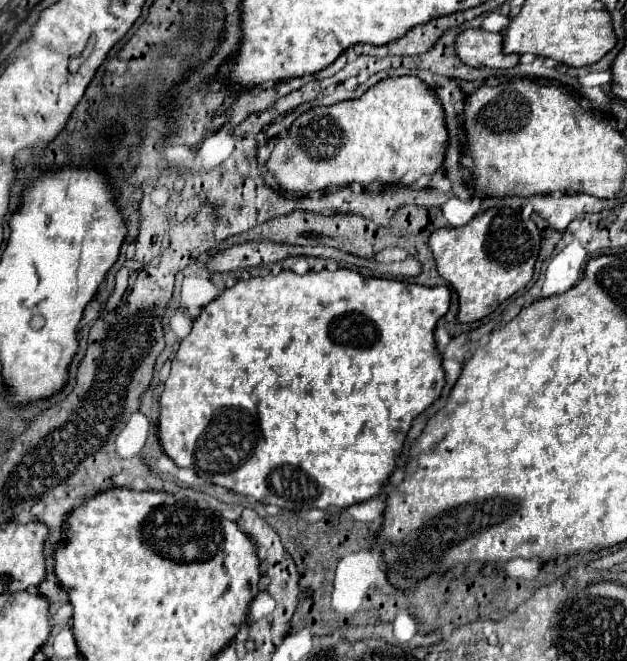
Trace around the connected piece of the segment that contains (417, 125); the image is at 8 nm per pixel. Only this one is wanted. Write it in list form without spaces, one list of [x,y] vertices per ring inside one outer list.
[[[389,77],[373,85],[359,99],[341,101],[331,107],[315,107],[299,115],[287,135],[277,141],[265,167],[273,173],[277,185],[289,193],[309,193],[349,183],[369,185],[375,181],[407,187],[421,175],[431,175],[443,165],[447,141],[445,109],[437,93],[419,77]]]

